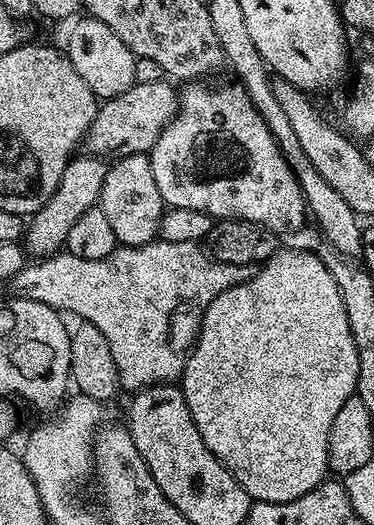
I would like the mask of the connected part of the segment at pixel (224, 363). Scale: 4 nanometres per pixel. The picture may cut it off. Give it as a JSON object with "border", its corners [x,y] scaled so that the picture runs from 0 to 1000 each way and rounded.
{"border":[[[746,476],[671,520],[655,537],[631,541],[567,579],[540,604],[540,625],[497,684],[497,699],[481,722],[481,741],[503,770],[503,785],[513,785],[513,800],[556,853],[610,891],[610,899],[663,937],[679,956],[778,956],[824,937],[834,937],[874,909],[882,878],[877,876],[877,823],[888,823],[888,800],[898,800],[920,762],[949,756],[957,739],[957,680],[952,655],[941,648],[941,625],[930,625],[930,594],[920,594],[920,571],[909,564],[909,549],[898,533],[888,533],[888,518],[866,510],[858,490],[829,476]]]}

